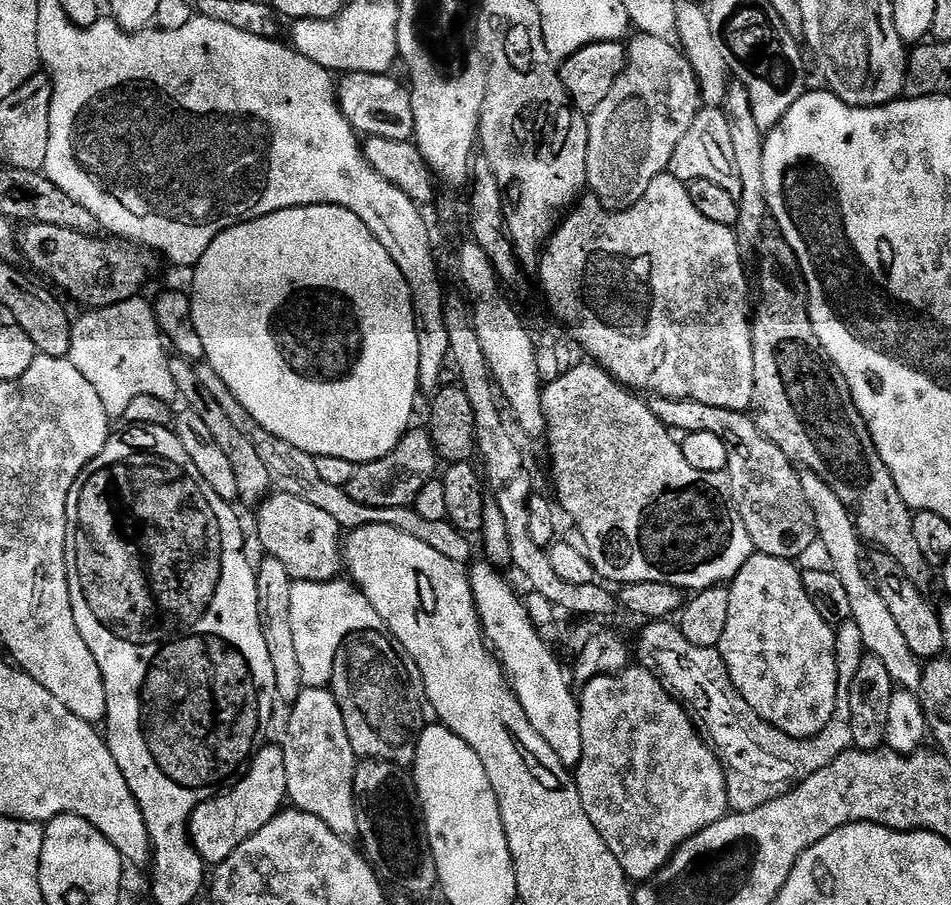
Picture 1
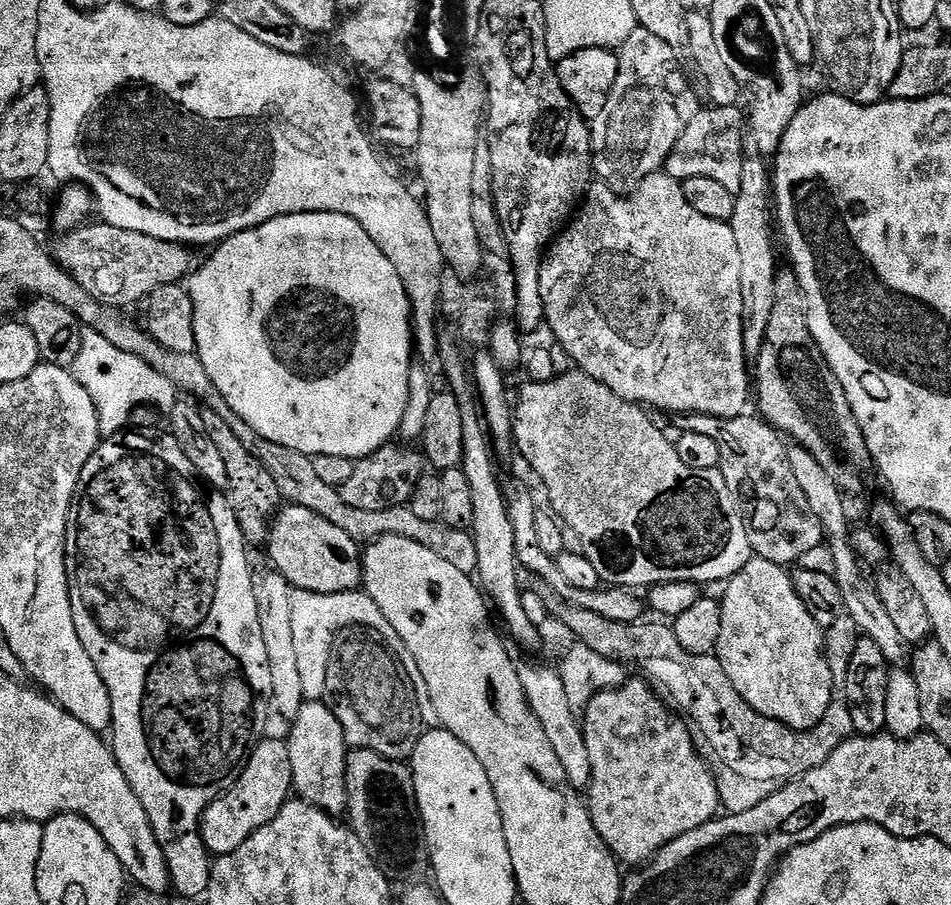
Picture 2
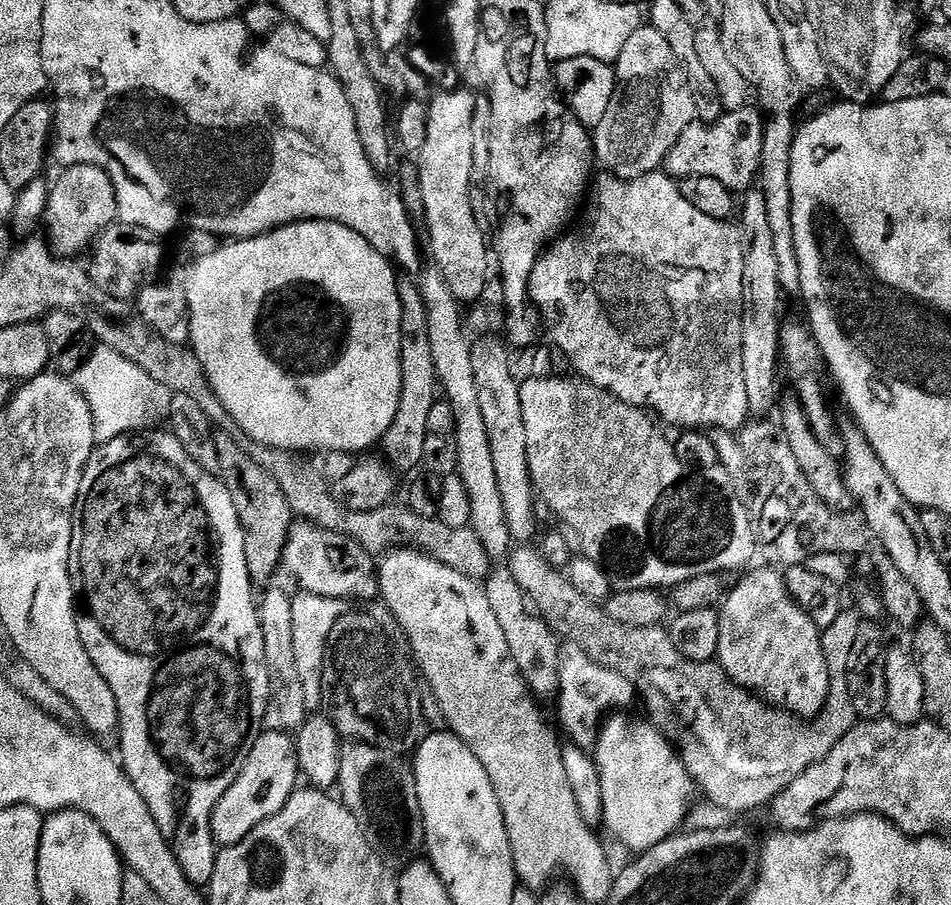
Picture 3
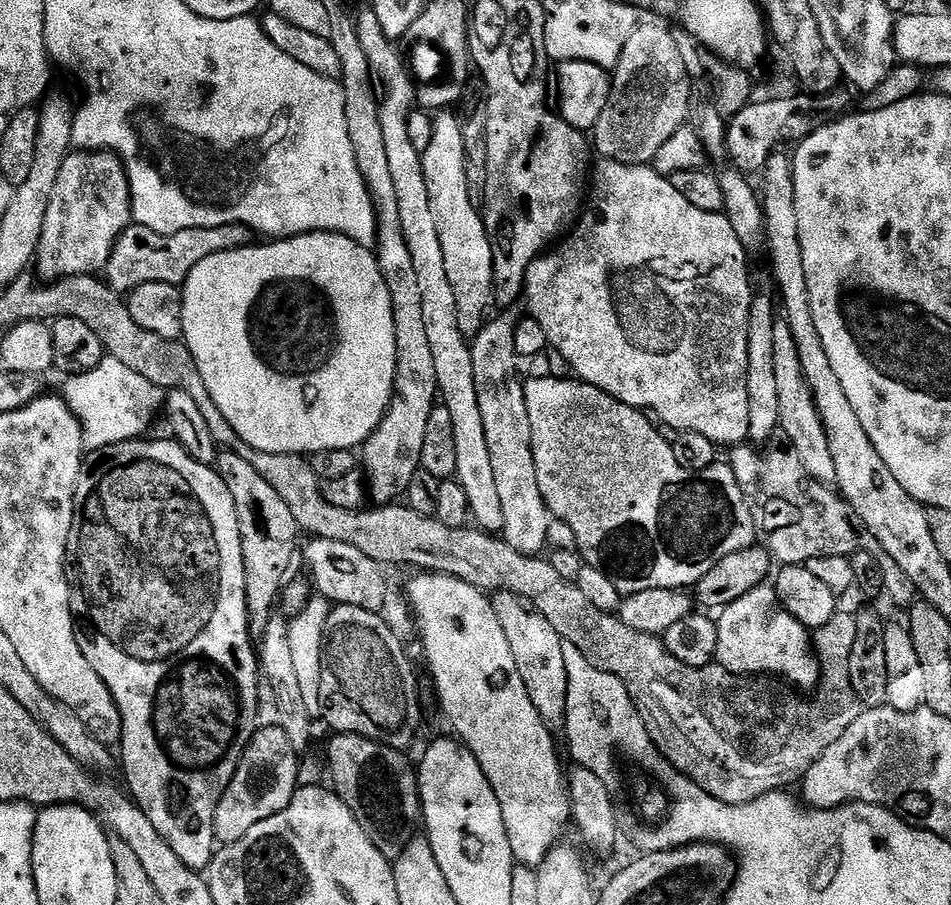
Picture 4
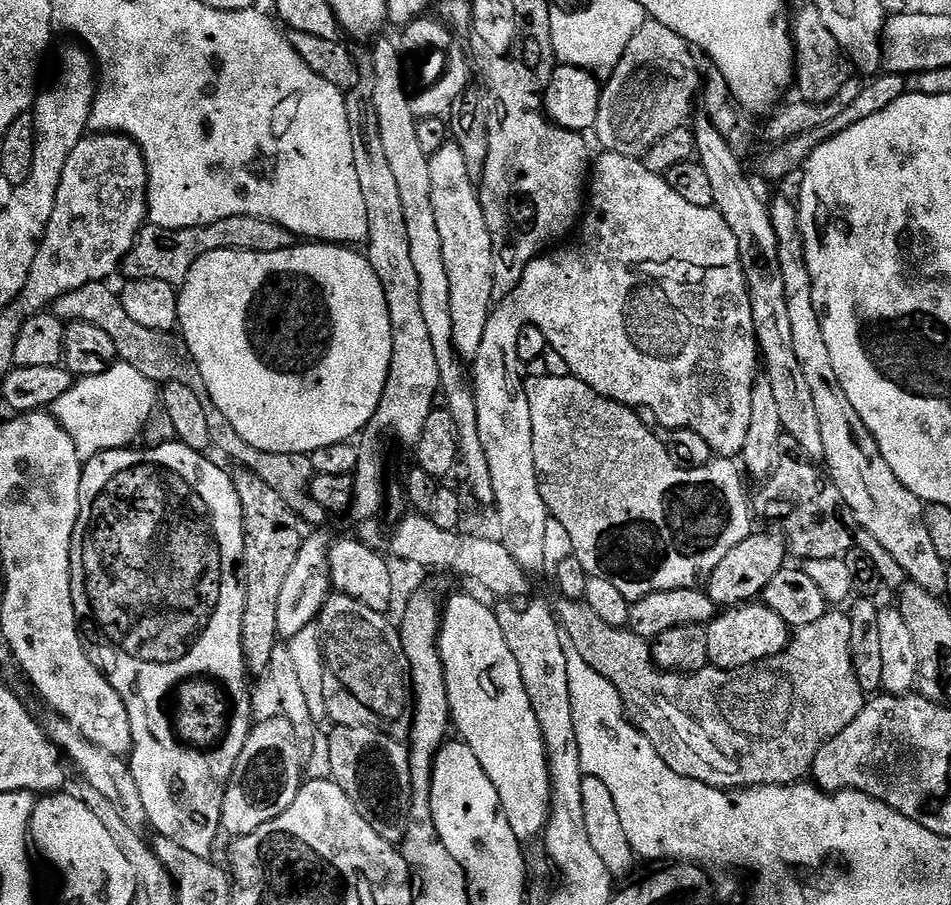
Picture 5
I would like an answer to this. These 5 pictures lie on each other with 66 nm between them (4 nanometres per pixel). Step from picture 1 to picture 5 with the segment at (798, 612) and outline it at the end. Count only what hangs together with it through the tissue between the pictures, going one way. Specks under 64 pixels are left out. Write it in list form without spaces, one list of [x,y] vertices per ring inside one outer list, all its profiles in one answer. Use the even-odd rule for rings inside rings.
[[[749,602],[740,607],[729,607],[721,611],[707,625],[710,654],[708,662],[714,668],[743,670],[772,656],[779,656],[788,647],[790,627],[763,602]]]

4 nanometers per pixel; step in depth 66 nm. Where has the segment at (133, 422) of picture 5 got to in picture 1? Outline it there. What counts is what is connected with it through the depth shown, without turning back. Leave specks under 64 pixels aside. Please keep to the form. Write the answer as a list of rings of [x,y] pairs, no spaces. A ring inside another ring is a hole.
[[[137,294],[109,308],[85,311],[85,316],[72,326],[72,345],[66,359],[98,390],[110,418],[124,417],[130,402],[139,395],[149,395],[169,405],[178,396],[153,305],[142,297]]]

